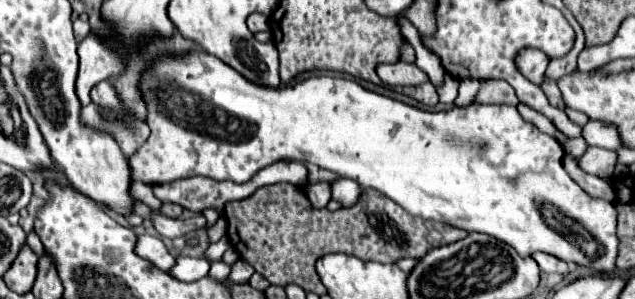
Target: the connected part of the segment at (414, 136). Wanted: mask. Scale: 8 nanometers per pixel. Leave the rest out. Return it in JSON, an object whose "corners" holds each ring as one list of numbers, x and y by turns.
{"corners":[[203,51,197,53,189,53,185,57,169,57,169,59,159,59,151,71,147,71,143,75,141,81,141,89,143,89,143,97,147,101,149,107,149,115,147,115,147,125,151,129,151,135,147,139,147,143,129,157,129,167,131,167,131,175,135,181,143,181,149,185,155,183,169,183,175,179,185,179,185,177,195,177,195,175,203,175,203,177,211,177,211,179,231,179,237,183,243,183,247,179,251,179,259,169,277,163,281,159,287,161,309,161,315,163,323,169,329,169,341,177,353,179,357,181,361,187,369,187,369,189,377,189,379,193,383,193,385,197,393,199,397,205,401,205,407,213,423,217,423,219,431,219,431,221,441,221,465,231,477,231,477,233,487,233,507,245,511,245,521,257,525,255,533,255,537,251,549,253,561,261,567,263,577,263,589,269,595,269,599,273,611,273,615,269,615,259,619,253,619,237,617,237,617,211,615,207,599,197,591,197,587,195,563,169,563,149,559,149,561,143,557,143,553,137,541,133,533,123,521,119,517,107,511,105,467,105,467,107,453,107,447,111,439,111,439,113,431,113,431,111,421,111,417,107,405,105,401,101,377,95,373,91,363,89,361,85,357,85,351,79,343,79,343,77,309,77,301,83,293,83,287,87,261,87,255,85,251,81,247,81,243,75,239,75,235,69,231,69,229,65,225,65,223,61,219,61,213,55,207,55]]}

